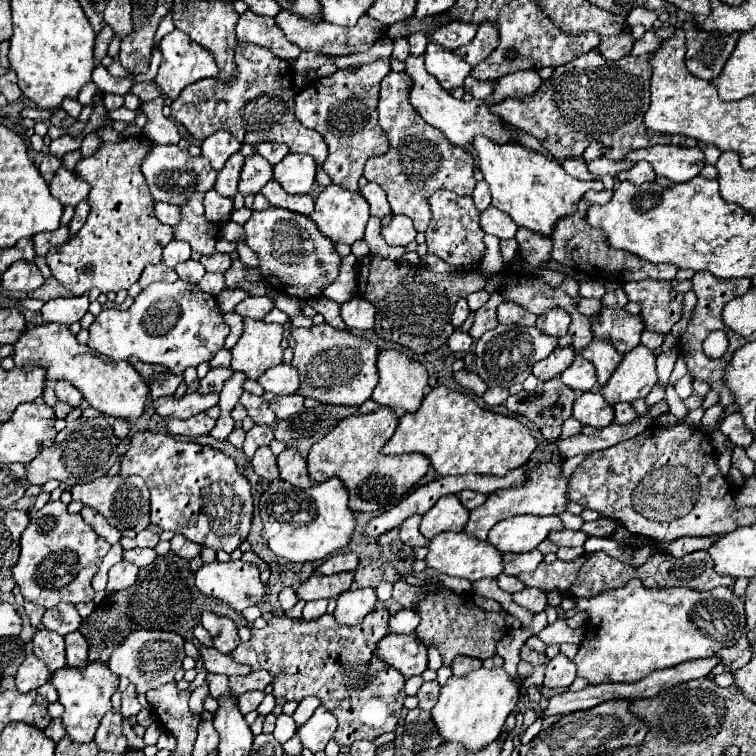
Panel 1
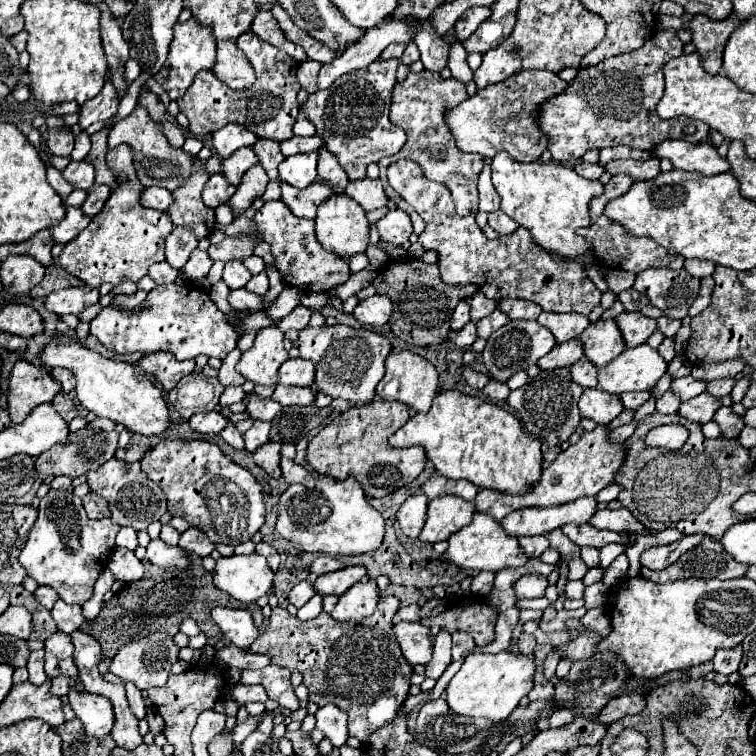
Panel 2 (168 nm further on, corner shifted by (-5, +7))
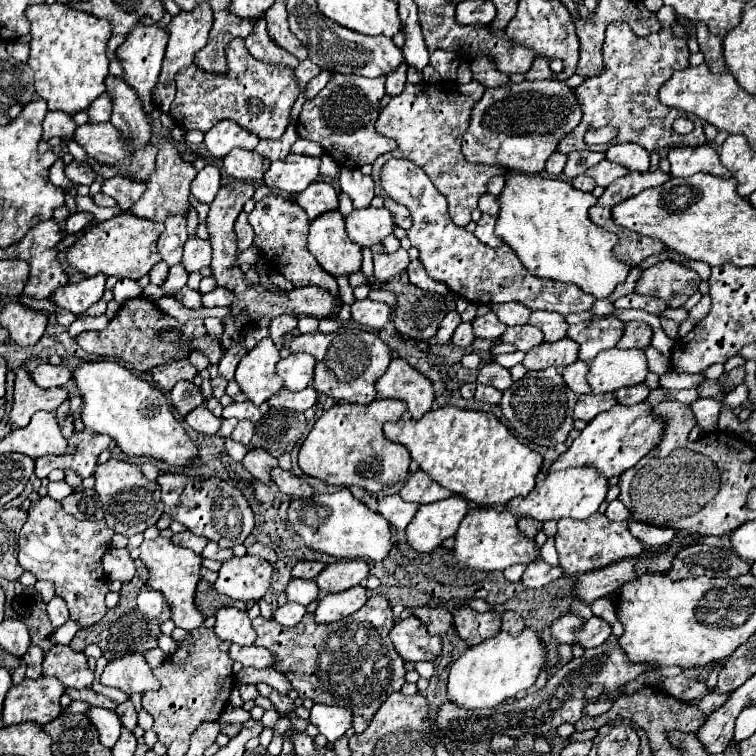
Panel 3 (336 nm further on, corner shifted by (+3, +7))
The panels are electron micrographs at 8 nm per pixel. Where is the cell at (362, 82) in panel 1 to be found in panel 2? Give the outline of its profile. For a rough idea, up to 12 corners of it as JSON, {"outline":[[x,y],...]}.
{"outline":[[397,58],[309,94],[305,118],[349,180],[393,156]]}

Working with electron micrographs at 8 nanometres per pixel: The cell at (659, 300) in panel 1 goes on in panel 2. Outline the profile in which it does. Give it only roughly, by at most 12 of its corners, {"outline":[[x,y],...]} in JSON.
{"outline":[[647,268],[633,288],[683,320],[699,292],[687,270]]}

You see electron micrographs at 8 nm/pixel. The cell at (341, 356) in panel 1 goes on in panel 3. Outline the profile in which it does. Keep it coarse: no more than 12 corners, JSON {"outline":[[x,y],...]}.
{"outline":[[359,326],[301,334],[291,352],[315,356],[313,386],[369,404],[389,346]]}

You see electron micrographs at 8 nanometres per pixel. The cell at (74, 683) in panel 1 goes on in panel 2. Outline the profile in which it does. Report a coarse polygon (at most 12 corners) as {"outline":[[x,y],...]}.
{"outline":[[71,688],[67,696],[87,736],[111,732],[115,718],[105,696]]}

